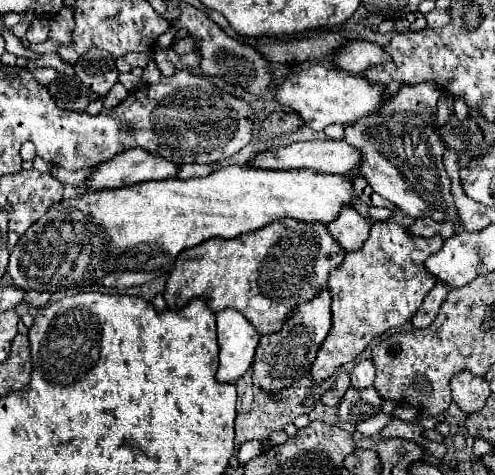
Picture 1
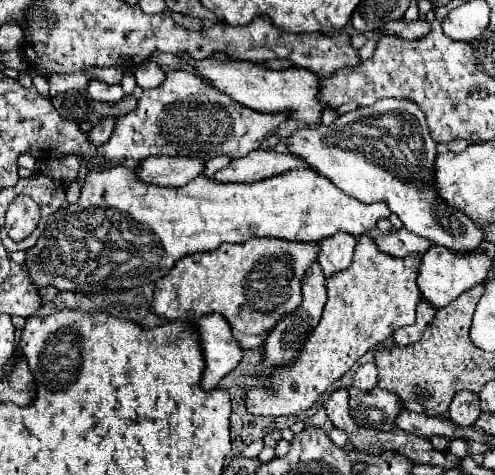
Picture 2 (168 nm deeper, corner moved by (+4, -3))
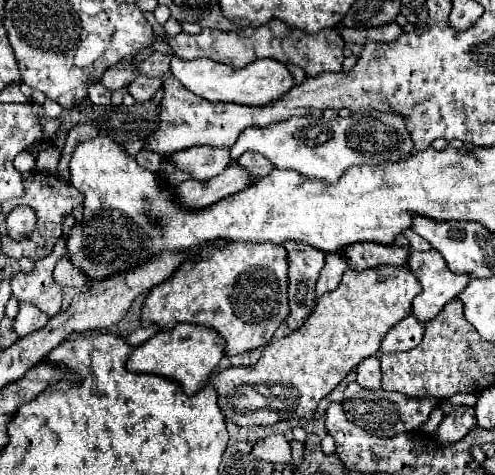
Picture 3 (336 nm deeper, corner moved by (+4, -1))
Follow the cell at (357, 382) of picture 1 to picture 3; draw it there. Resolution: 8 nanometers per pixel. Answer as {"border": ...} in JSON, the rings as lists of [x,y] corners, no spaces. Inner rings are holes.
{"border":[[[377,355],[367,357],[357,367],[357,383],[365,389],[379,389],[381,387],[381,371],[379,371],[379,359]]]}

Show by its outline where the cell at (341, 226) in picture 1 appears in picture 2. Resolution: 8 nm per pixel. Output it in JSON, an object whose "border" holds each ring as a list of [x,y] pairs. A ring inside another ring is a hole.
{"border":[[[337,233],[335,237],[327,237],[327,241],[321,241],[317,261],[321,263],[325,277],[331,277],[351,265],[355,243],[357,239],[349,233]]]}

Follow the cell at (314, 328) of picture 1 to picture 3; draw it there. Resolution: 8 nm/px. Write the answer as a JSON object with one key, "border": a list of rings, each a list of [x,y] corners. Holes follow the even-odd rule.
{"border":[[[285,243],[289,253],[289,307],[291,313],[287,317],[287,327],[297,331],[307,315],[311,315],[317,299],[315,299],[315,283],[325,265],[325,253],[303,245],[303,243]]]}

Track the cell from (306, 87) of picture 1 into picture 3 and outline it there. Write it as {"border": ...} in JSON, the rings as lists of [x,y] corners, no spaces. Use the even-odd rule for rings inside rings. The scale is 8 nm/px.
{"border":[[[173,55],[171,73],[177,77],[191,93],[205,97],[207,101],[229,101],[239,105],[267,105],[273,99],[281,99],[293,87],[293,75],[283,63],[275,63],[273,59],[255,59],[247,67],[235,69],[225,63],[215,63],[213,59],[193,59],[185,61]]]}

